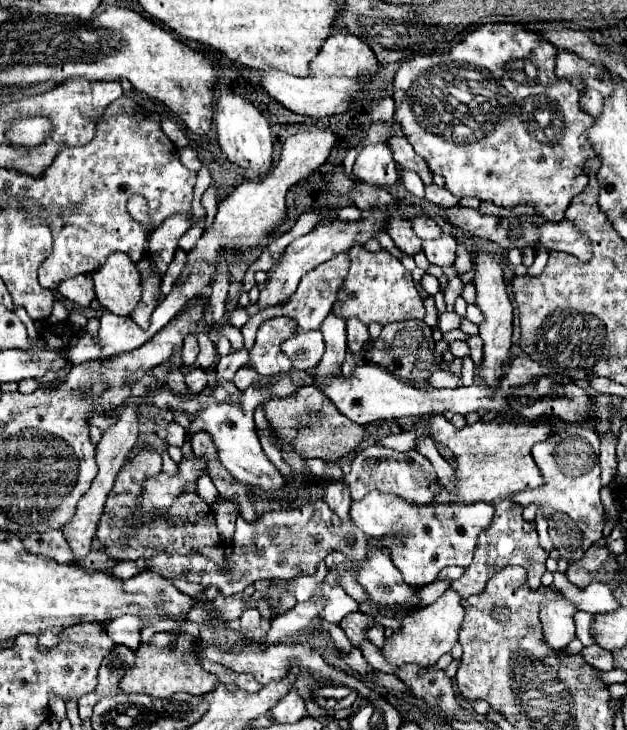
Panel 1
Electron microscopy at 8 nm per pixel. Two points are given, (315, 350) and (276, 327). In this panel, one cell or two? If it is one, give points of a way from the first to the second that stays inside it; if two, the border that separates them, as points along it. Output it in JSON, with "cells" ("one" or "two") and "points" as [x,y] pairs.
{"cells":"two","points":[[292,368],[289,357],[285,356],[284,352],[281,352],[281,344],[293,336],[298,329]]}

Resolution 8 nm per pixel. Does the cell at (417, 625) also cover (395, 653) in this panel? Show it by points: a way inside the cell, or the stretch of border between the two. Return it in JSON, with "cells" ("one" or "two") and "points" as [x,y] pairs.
{"cells":"one","points":[[413,643]]}

